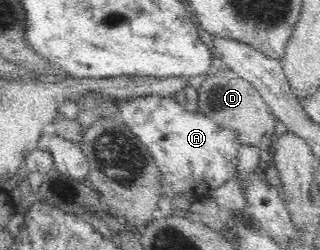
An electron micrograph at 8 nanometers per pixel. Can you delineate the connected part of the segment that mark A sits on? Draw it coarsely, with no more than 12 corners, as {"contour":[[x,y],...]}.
{"contour":[[174,96],[119,103],[161,195],[201,196],[237,171],[235,131]]}

